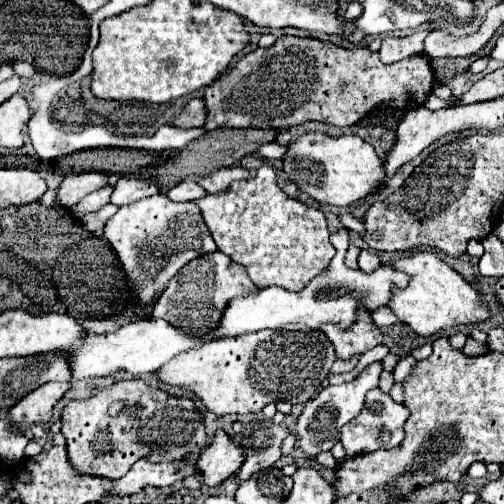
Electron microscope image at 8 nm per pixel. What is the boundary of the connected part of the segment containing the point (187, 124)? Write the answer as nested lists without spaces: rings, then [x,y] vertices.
[[[190,99],[182,113],[176,115],[170,125],[180,127],[180,129],[192,129],[192,127],[204,127],[206,123],[206,105],[202,99]]]

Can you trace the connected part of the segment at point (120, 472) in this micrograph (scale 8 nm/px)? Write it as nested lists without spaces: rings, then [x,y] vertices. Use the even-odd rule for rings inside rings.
[[[140,379],[116,381],[106,389],[98,389],[90,399],[70,401],[70,405],[62,413],[62,433],[66,437],[68,461],[74,467],[74,471],[78,475],[92,475],[92,477],[104,477],[104,479],[124,477],[124,473],[128,473],[138,459],[148,459],[152,463],[170,463],[170,461],[176,461],[178,457],[198,455],[208,441],[202,425],[202,415],[190,399],[186,397],[176,399],[160,389],[148,387]],[[116,399],[122,399],[126,407],[116,419],[112,419],[108,415],[108,405]]]

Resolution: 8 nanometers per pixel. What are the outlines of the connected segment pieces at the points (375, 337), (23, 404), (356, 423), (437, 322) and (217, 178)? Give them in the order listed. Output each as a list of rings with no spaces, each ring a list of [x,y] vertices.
[[[366,313],[358,317],[354,329],[348,329],[346,333],[342,333],[342,329],[334,329],[334,325],[322,325],[322,331],[336,347],[336,357],[344,361],[382,343],[382,331],[374,325],[372,317]]]
[[[44,383],[34,393],[26,395],[14,409],[10,409],[10,419],[16,425],[32,425],[34,421],[40,423],[42,419],[52,417],[54,405],[72,389],[72,383]]]
[[[378,387],[370,389],[360,415],[344,425],[338,441],[342,443],[346,455],[372,453],[372,451],[378,451],[378,449],[394,449],[404,439],[404,429],[402,427],[404,427],[408,415],[410,415],[410,411],[402,403],[392,401],[392,397],[388,393],[380,391]]]
[[[414,253],[412,257],[390,263],[390,267],[412,273],[412,279],[406,289],[396,289],[390,301],[390,309],[402,319],[416,335],[432,337],[440,331],[458,327],[458,325],[476,325],[484,323],[490,317],[488,305],[482,301],[482,293],[462,279],[452,267],[440,261],[432,253]]]
[[[226,167],[220,169],[218,173],[210,173],[206,177],[200,179],[200,187],[206,193],[220,193],[224,189],[228,189],[228,185],[232,181],[240,181],[240,179],[248,179],[248,171],[242,167]]]

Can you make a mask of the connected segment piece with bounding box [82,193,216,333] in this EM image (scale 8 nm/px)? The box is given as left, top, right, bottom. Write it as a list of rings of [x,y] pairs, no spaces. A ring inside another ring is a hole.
[[[164,193],[144,197],[128,207],[120,207],[118,213],[108,219],[108,223],[104,227],[104,237],[116,249],[128,279],[136,287],[134,289],[136,305],[122,311],[118,317],[112,317],[106,321],[98,321],[98,319],[82,321],[82,325],[86,325],[86,329],[94,329],[98,333],[118,329],[118,327],[130,323],[140,309],[144,309],[150,301],[156,299],[158,291],[166,289],[168,281],[186,263],[190,263],[196,257],[216,251],[214,239],[210,237],[210,231],[206,229],[202,215],[198,213],[198,207],[190,201],[188,203],[174,203]]]

